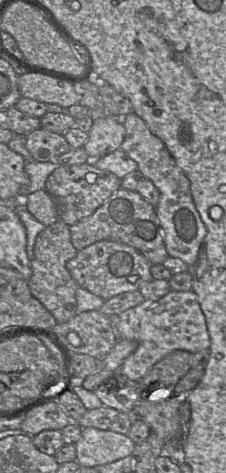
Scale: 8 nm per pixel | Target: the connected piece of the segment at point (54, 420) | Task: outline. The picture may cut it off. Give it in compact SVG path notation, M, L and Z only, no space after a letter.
M50 402L32 409L23 417L21 431L31 437L44 430L62 430L70 418L59 402Z

